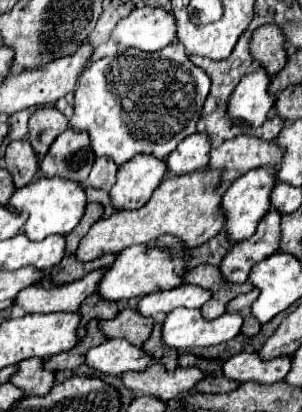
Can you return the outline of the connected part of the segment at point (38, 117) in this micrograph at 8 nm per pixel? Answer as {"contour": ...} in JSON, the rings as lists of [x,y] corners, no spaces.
{"contour":[[[39,108],[29,120],[29,142],[37,156],[43,158],[53,140],[67,128],[69,122],[57,108]]]}

